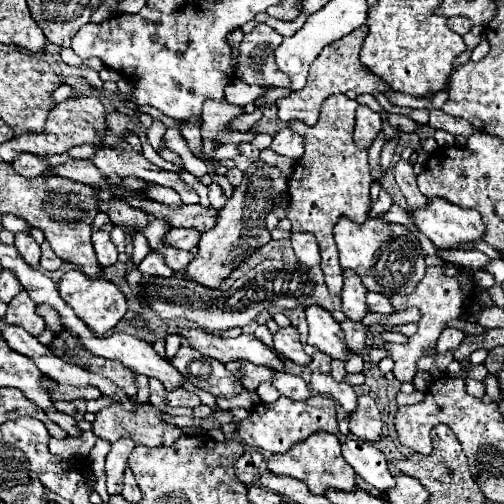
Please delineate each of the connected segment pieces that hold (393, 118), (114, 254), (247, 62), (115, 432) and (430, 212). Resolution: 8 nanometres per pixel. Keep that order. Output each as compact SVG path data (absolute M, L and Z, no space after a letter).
M390 114L388 122L400 132L418 132L420 126L422 126L422 124L414 122L410 116L404 116L404 114Z
M96 230L92 234L92 244L94 244L94 250L96 250L96 256L98 256L98 264L104 268L104 266L110 266L118 260L118 250L116 246L112 244L110 240L110 234L104 232L104 230Z
M258 24L246 34L238 46L238 80L256 86L290 86L290 80L274 64L274 50L280 42L282 36L266 24Z
M118 402L106 406L104 410L100 410L96 414L96 420L92 424L92 432L98 436L98 438L104 438L108 442L116 442L118 438L132 438L136 444L142 444L142 446L150 446L150 448L158 448L158 446L168 446L168 444L174 444L184 432L182 428L174 426L174 424L168 424L164 420L166 412L162 412L160 408L156 408L154 404L146 402L146 404L134 404L134 410L126 410L122 408Z
M432 198L424 208L408 210L408 216L438 248L456 248L464 242L480 240L484 232L480 212L460 208L444 198Z

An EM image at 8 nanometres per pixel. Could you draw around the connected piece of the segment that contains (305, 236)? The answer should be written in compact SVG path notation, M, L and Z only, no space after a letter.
M308 232L292 234L292 248L294 248L298 260L306 268L320 266L320 250L318 250L318 242L312 234L308 234Z

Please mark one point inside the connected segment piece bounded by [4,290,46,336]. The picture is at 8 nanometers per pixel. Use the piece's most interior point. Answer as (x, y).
(22, 311)

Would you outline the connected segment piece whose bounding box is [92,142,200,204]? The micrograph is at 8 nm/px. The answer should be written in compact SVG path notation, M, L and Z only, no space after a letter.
M128 142L118 144L116 148L98 148L92 158L92 164L100 168L104 176L110 174L118 174L124 178L134 176L134 178L142 178L178 190L184 204L196 204L200 200L195 190L182 182L180 176L176 176L176 172L168 172L154 166L140 152L136 152Z

